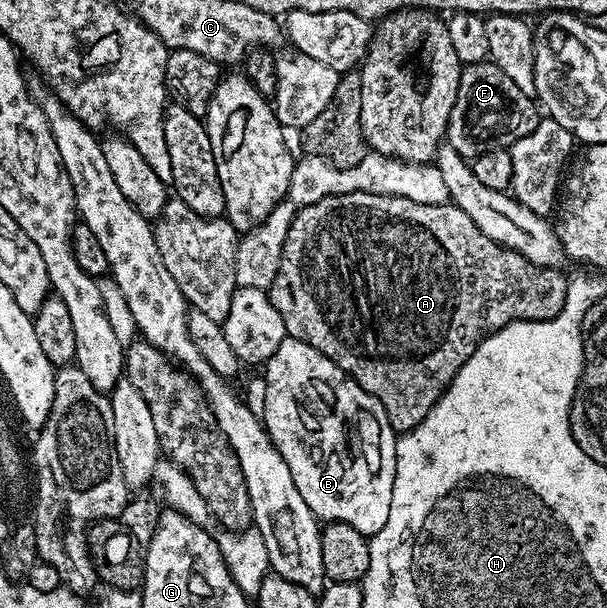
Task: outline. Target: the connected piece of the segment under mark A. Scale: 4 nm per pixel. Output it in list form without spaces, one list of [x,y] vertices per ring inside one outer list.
[[[352,192],[324,197],[313,204],[297,207],[295,211],[290,222],[290,234],[286,236],[286,246],[282,246],[282,262],[278,266],[278,275],[274,278],[271,288],[267,289],[268,297],[272,299],[274,310],[282,314],[285,333],[291,339],[302,340],[326,358],[330,358],[342,371],[356,380],[358,386],[362,386],[362,390],[378,398],[378,402],[382,402],[386,410],[390,426],[397,434],[417,428],[426,418],[426,414],[430,414],[430,410],[444,393],[445,378],[456,376],[461,366],[472,356],[482,336],[480,328],[485,324],[489,327],[488,330],[493,332],[516,320],[548,320],[564,308],[569,277],[563,276],[560,268],[539,267],[524,255],[496,244],[486,235],[480,235],[478,226],[474,226],[468,215],[451,202],[423,205],[404,197]]]

